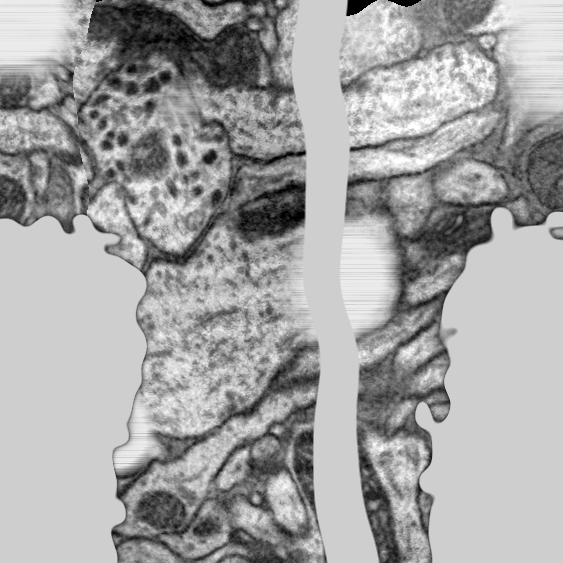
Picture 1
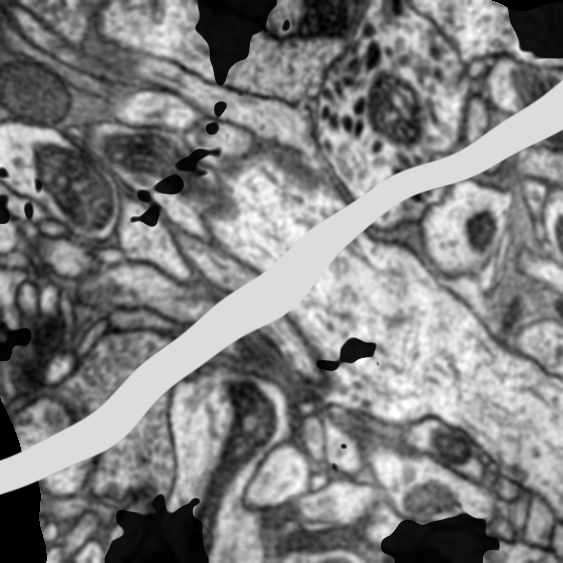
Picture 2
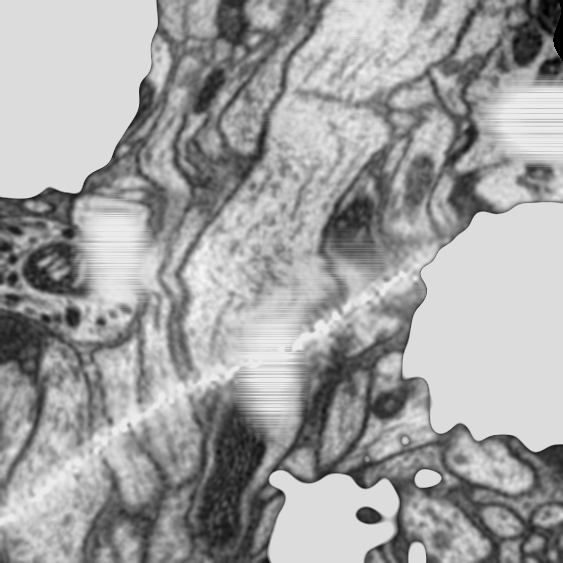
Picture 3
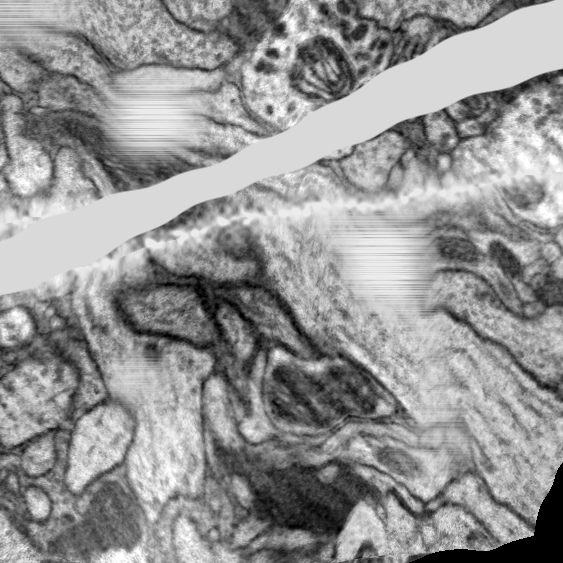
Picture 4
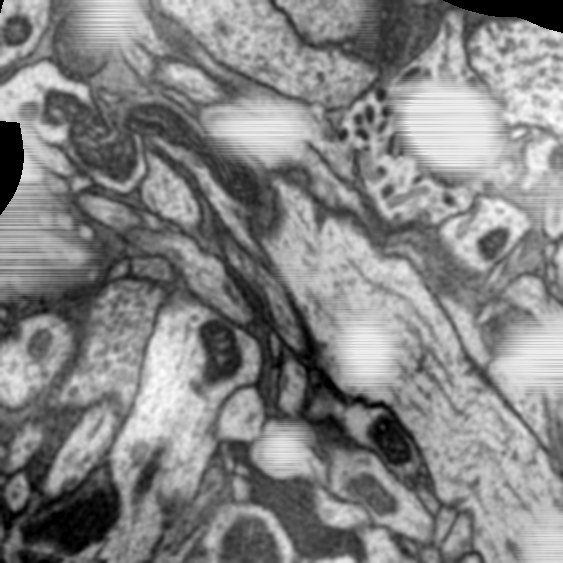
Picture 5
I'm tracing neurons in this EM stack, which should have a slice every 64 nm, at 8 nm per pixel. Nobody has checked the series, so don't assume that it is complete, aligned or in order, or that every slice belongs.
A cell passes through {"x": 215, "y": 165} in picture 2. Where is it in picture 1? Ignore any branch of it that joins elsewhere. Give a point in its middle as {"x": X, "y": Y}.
{"x": 410, "y": 197}

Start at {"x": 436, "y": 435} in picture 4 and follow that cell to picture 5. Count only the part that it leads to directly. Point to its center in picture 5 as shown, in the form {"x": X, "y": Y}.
{"x": 444, "y": 523}

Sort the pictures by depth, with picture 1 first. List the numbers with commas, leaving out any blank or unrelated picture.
1, 2, 5, 3, 4

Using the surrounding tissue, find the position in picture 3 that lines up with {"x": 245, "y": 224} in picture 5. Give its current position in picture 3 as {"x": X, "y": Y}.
{"x": 274, "y": 434}

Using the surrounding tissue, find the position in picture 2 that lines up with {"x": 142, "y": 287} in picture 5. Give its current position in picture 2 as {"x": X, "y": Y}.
{"x": 126, "y": 339}

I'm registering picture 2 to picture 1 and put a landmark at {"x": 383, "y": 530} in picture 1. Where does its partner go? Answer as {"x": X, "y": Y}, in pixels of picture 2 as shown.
{"x": 206, "y": 505}

